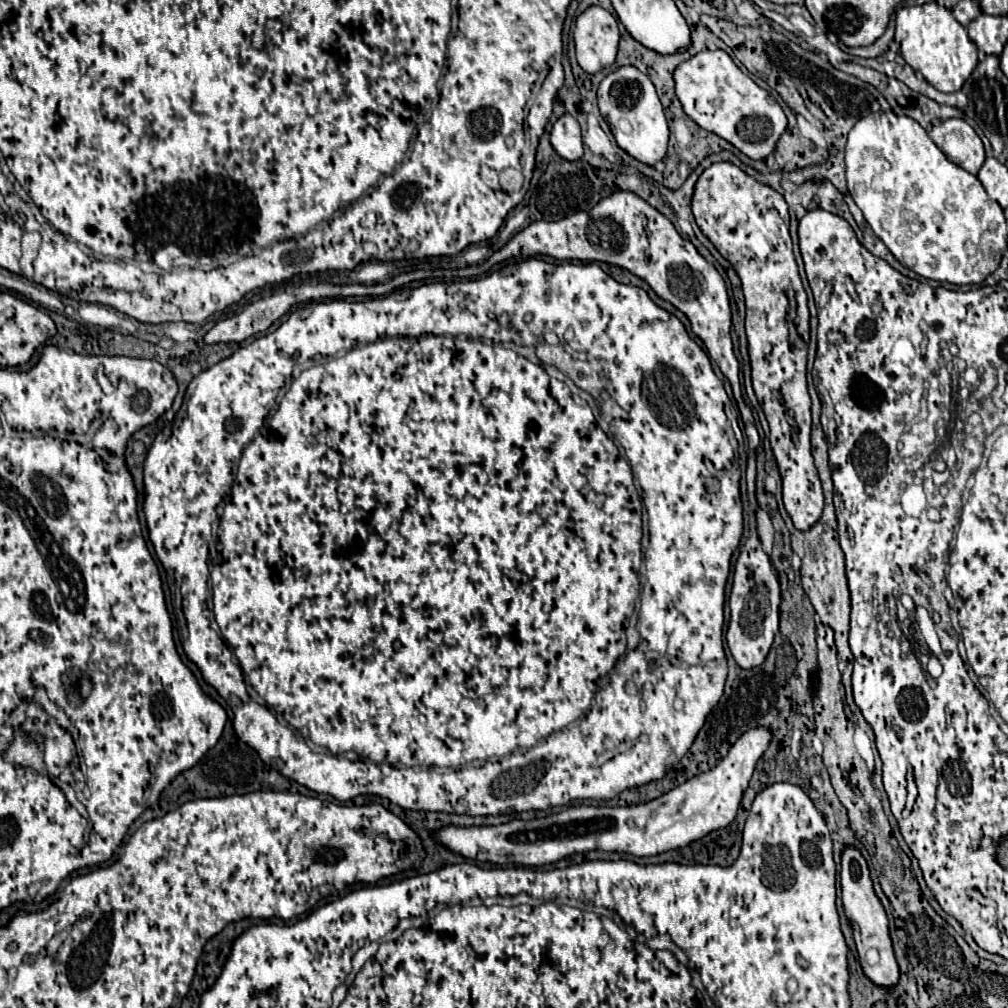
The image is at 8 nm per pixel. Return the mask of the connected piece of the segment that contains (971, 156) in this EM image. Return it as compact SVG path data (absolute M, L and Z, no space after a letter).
M963 119L937 121L929 131L929 137L949 161L977 175L985 161L985 149L971 125L967 125Z

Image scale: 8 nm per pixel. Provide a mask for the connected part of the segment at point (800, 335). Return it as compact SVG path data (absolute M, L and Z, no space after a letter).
M719 161L711 163L699 175L691 197L691 209L703 235L733 265L741 279L753 391L771 431L769 441L781 473L785 511L799 531L807 531L823 513L823 491L809 443L811 399L805 377L809 309L791 251L787 203L773 187L755 181L729 161Z

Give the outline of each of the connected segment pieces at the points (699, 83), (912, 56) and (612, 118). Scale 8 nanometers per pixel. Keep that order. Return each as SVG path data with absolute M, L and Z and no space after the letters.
M699 51L673 71L673 79L683 111L699 127L723 137L749 159L767 159L773 153L777 139L787 127L787 117L769 91L747 77L725 51Z
M935 1L923 5L903 6L896 11L895 39L889 50L901 55L915 71L919 71L937 91L953 93L963 87L973 69L977 67L977 47L967 37L965 27L953 17L953 13Z
M633 65L619 67L617 71L609 73L597 91L599 97L599 109L603 119L607 121L617 145L627 151L631 157L645 165L655 165L661 161L667 153L667 141L669 141L669 127L665 121L663 105L655 93L655 87L651 79L641 73Z

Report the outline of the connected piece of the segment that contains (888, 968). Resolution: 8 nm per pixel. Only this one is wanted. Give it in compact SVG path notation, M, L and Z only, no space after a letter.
M847 847L841 857L841 887L843 887L841 899L843 899L845 915L849 917L849 923L853 927L859 963L863 967L865 977L877 987L893 989L899 981L899 965L897 965L891 935L889 935L889 919L887 919L887 913L885 913L881 901L877 899L877 895L873 891L867 863L865 863L863 855L853 847Z

